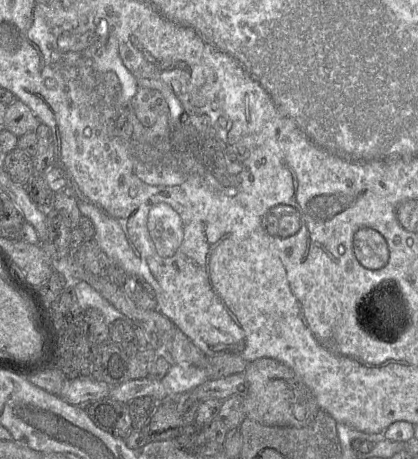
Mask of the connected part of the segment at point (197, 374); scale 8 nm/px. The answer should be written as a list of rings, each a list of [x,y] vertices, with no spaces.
[[[174,364],[169,368],[161,383],[169,398],[189,393],[207,380],[209,380],[209,376],[205,368]]]

